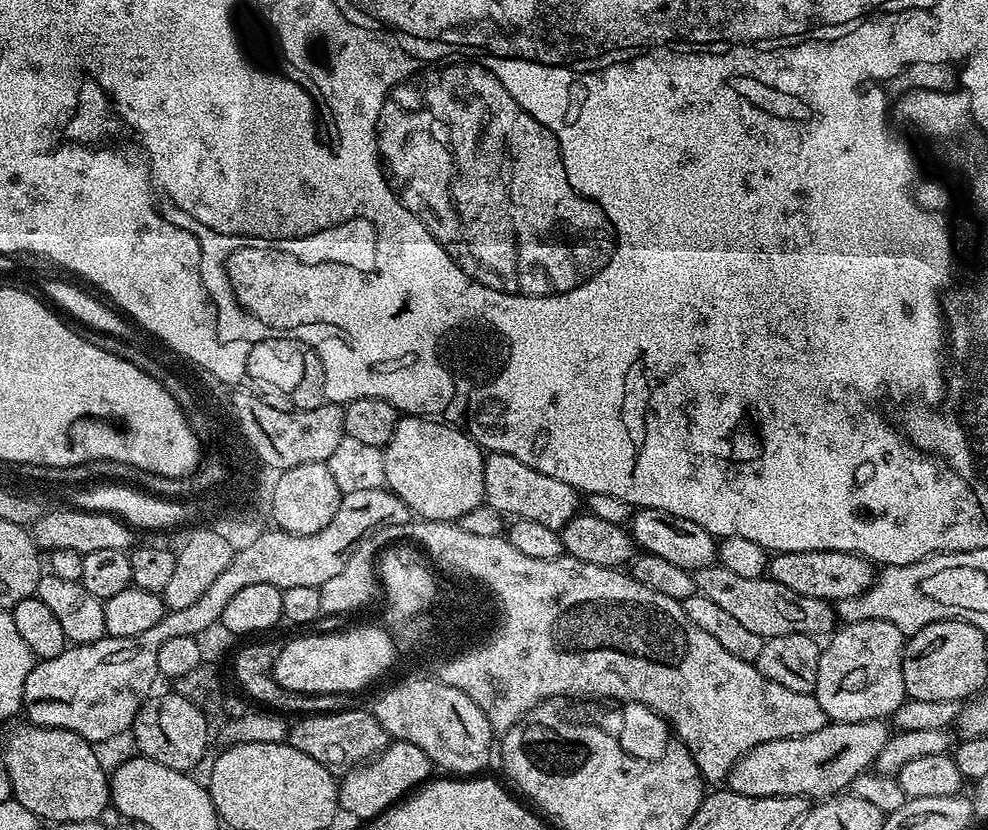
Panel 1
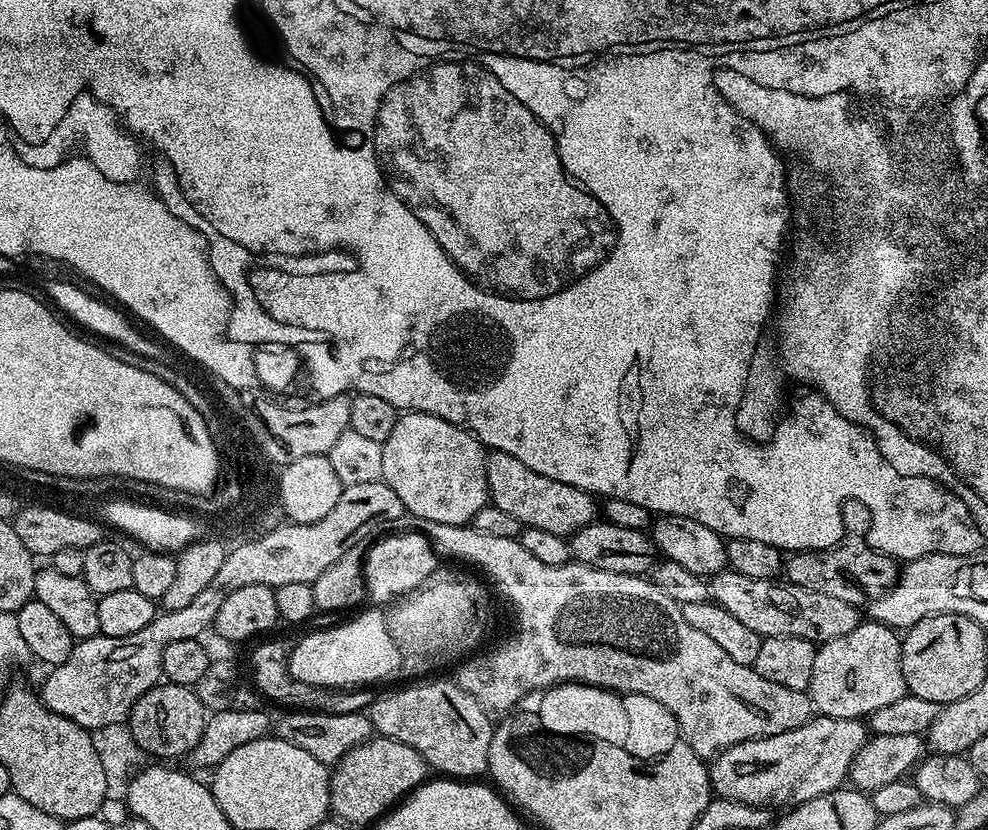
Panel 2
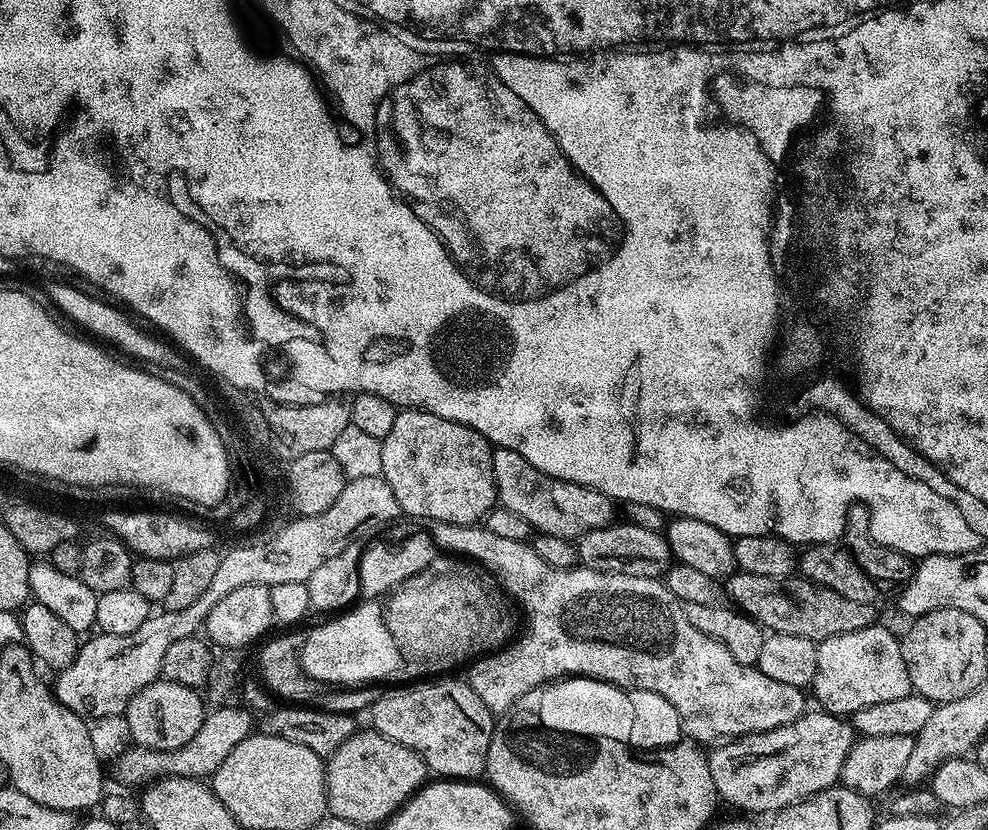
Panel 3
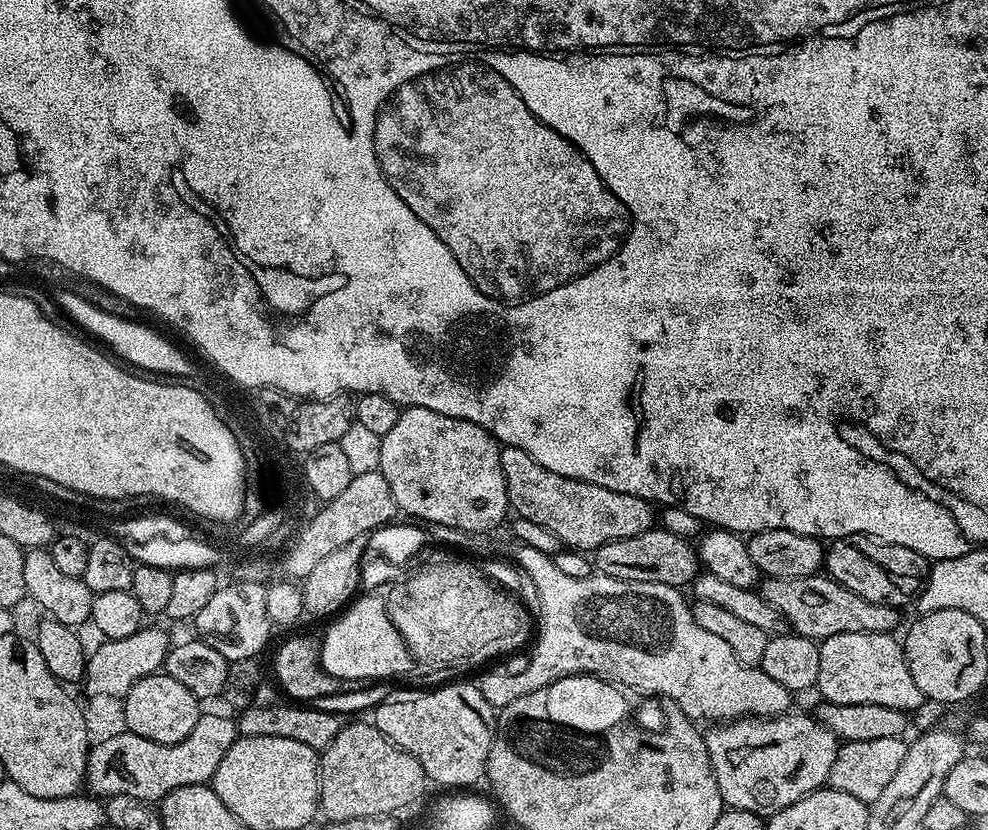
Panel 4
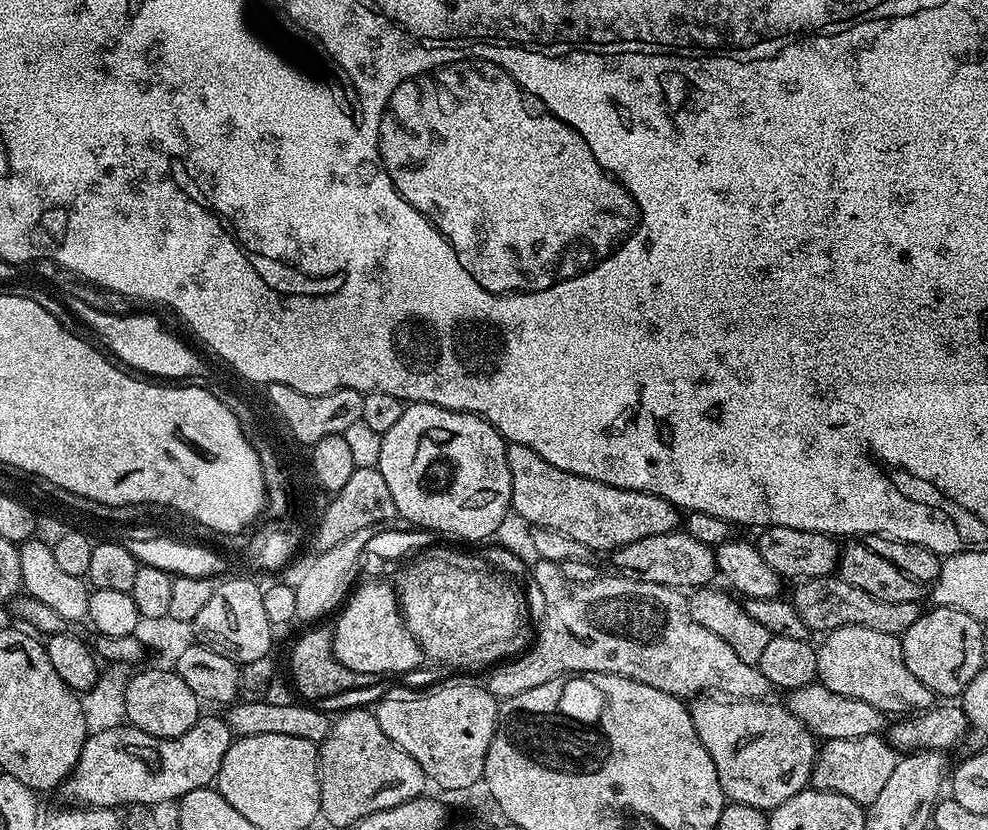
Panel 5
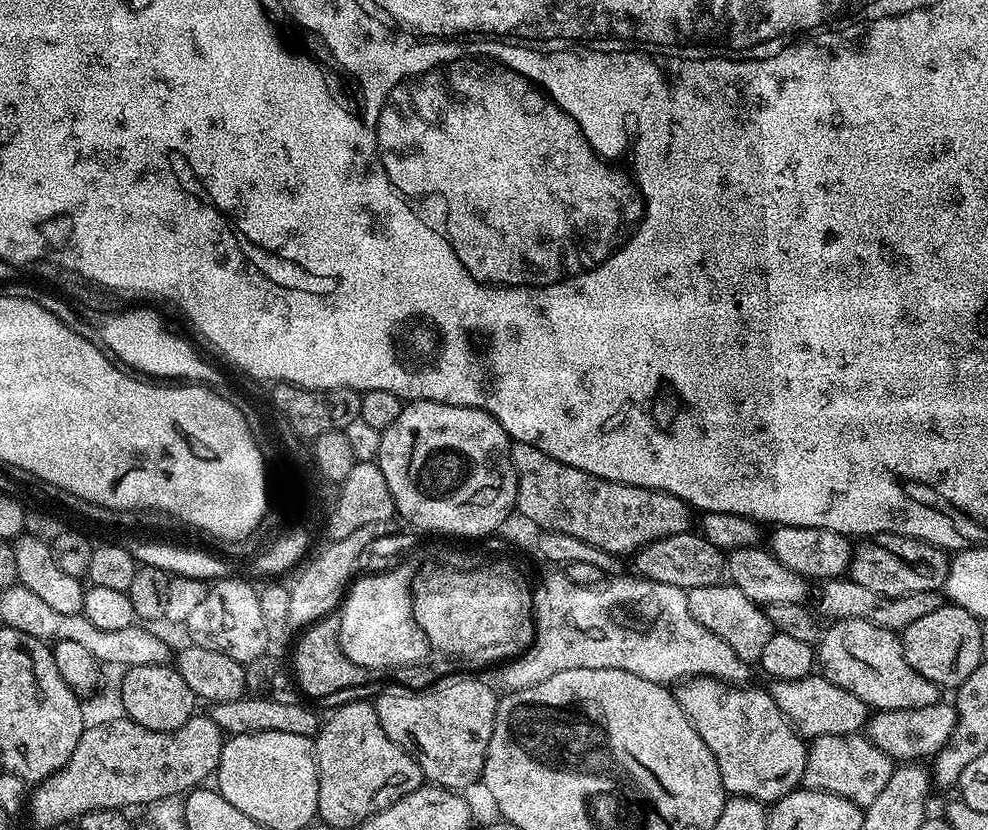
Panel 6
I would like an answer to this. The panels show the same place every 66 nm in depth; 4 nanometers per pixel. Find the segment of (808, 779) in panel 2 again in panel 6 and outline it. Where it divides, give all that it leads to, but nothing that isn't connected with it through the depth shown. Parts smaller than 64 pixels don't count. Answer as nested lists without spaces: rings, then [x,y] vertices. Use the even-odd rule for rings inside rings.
[[[693,676],[683,681],[682,686],[675,689],[674,695],[690,726],[698,730],[698,738],[710,746],[710,754],[714,754],[714,762],[718,762],[718,774],[722,774],[725,793],[745,796],[771,806],[801,787],[808,753],[806,740],[778,710],[771,691],[744,687],[748,686],[737,686],[732,682],[716,680],[713,676]]]

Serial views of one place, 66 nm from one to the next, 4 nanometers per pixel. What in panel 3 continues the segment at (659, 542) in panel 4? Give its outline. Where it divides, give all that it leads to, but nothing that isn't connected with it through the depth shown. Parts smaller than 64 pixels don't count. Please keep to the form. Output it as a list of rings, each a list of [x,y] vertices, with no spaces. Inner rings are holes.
[[[627,522],[618,524],[600,528],[596,532],[589,532],[588,535],[580,537],[580,564],[590,570],[606,574],[630,574],[630,578],[654,580],[663,577],[674,563],[672,548],[668,545],[667,539],[654,530],[642,530],[642,526],[634,526]]]

